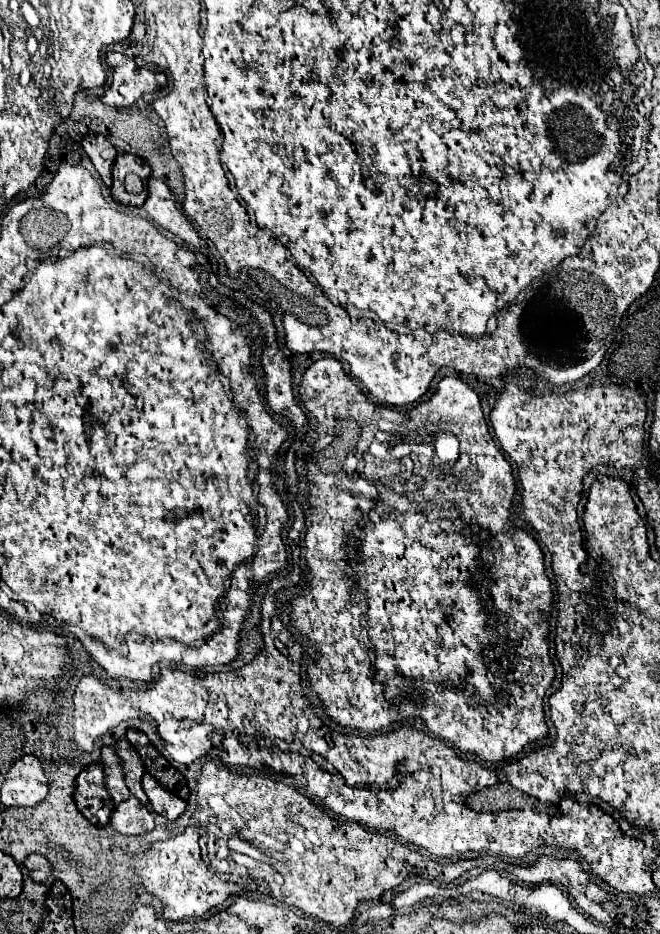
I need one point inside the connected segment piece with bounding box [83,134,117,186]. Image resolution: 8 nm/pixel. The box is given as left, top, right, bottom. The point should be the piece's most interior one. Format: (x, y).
(99, 149)

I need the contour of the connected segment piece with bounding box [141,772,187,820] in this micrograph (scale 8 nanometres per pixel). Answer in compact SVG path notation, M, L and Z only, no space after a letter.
M149 772L143 774L141 786L143 786L143 790L145 790L147 798L149 798L149 804L151 804L153 812L161 814L163 818L177 820L185 812L187 804L179 796L173 796L167 788L163 788Z

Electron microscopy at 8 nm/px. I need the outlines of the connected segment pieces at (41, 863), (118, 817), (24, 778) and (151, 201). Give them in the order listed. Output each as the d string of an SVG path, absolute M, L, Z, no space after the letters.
M29 854L27 860L23 860L23 866L29 870L29 878L33 878L35 882L47 882L51 876L51 866L49 860L41 854Z
M129 796L125 802L121 802L113 808L109 824L117 832L131 834L131 836L145 834L155 828L153 812L147 806L143 806L139 800L135 800L135 796Z
M23 756L5 774L1 786L1 804L35 806L47 796L47 778L35 756Z
M151 178L147 182L147 200L143 204L143 208L147 210L147 214L165 230L175 232L181 240L185 240L189 246L193 248L201 248L205 244L205 240L195 232L193 224L187 220L187 216L177 208L173 194L169 190L169 186L163 180L155 180Z

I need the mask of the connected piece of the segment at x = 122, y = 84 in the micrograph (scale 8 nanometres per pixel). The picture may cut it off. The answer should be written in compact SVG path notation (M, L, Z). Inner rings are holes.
M119 52L107 54L111 68L111 86L99 96L107 106L131 106L137 98L157 90L157 72L139 66L133 58Z

